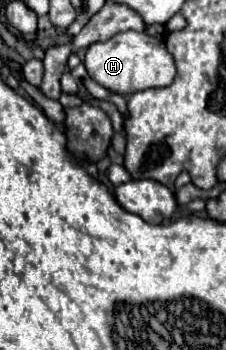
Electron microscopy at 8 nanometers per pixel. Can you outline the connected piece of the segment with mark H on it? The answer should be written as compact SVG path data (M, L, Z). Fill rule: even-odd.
M124 31L104 43L94 43L86 51L84 67L96 83L100 83L102 87L118 95L130 95L136 91L168 87L176 75L174 59L168 53L164 41L138 31Z

